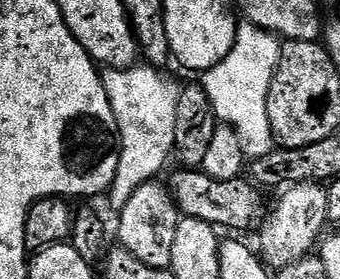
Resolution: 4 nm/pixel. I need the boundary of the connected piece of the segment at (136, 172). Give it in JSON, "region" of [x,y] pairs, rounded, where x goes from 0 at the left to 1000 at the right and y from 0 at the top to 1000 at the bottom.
{"region":[[[397,233],[365,254],[326,251],[309,287],[312,330],[329,362],[329,405],[341,405],[347,437],[347,495],[359,516],[353,591],[341,606],[335,659],[324,667],[318,717],[335,749],[376,735],[376,706],[412,677],[412,663],[444,652],[453,627],[488,584],[488,566],[503,566],[512,534],[512,466],[518,462],[518,391],[512,369],[441,369],[441,341],[465,341],[476,326],[476,297],[465,287],[468,258],[438,233]]]}

